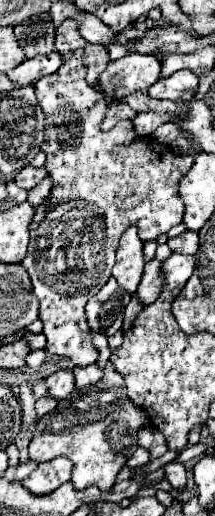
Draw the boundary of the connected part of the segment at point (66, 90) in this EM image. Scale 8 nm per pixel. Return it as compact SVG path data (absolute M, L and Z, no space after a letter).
M76 52L70 60L66 60L62 64L62 68L50 76L44 76L42 80L38 80L38 84L34 86L36 88L36 98L38 98L38 104L46 116L46 130L44 130L44 142L40 146L40 150L46 154L46 170L48 170L48 176L52 180L52 190L48 194L48 198L36 208L36 214L34 214L34 222L30 226L30 246L28 246L28 254L26 258L20 262L26 272L30 274L30 280L32 280L32 286L34 286L34 294L36 298L40 300L40 318L44 322L44 334L46 334L46 350L50 354L58 354L58 356L68 356L74 366L78 368L86 368L86 366L94 366L98 364L98 350L92 346L92 340L90 340L90 328L88 328L88 322L86 322L86 314L84 314L84 304L90 300L90 296L98 294L98 290L108 282L108 278L112 276L112 266L114 266L114 252L118 248L118 240L122 236L122 232L136 224L138 226L138 236L142 240L156 240L160 234L166 234L172 226L180 224L182 222L182 214L184 214L184 204L180 202L180 196L178 196L178 182L180 178L188 172L188 168L192 166L194 158L192 156L180 156L180 154L174 154L170 146L164 146L164 144L158 144L150 138L138 138L134 128L132 128L132 122L130 120L122 120L120 124L116 124L112 130L108 132L102 132L102 120L108 112L108 106L110 102L102 96L102 92L94 90L92 86L86 84L86 68L82 66L82 54Z

